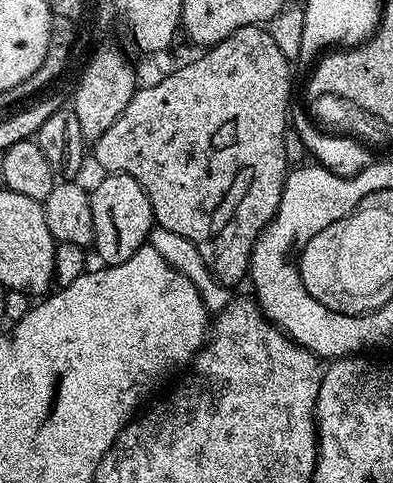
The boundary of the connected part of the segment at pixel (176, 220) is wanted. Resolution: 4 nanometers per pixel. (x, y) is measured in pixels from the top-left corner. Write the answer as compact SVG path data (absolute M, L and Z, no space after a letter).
M263 25L238 28L238 32L234 32L216 46L207 47L201 54L204 54L201 58L178 67L173 74L158 79L153 86L141 85L130 100L130 104L126 104L122 116L118 116L118 120L114 120L114 124L110 124L110 128L106 128L104 135L94 143L94 150L96 150L96 162L104 172L128 174L134 180L138 180L152 205L155 225L170 228L170 232L178 232L178 236L186 236L186 240L190 240L190 244L198 248L198 256L206 260L214 277L222 283L233 284L232 282L238 281L243 274L245 277L249 273L254 244L278 212L278 204L282 200L284 191L284 180L290 173L286 160L284 134L290 129L290 103L293 101L291 100L292 70L288 67L291 66L289 58L282 56L278 44L274 44L271 29Z

